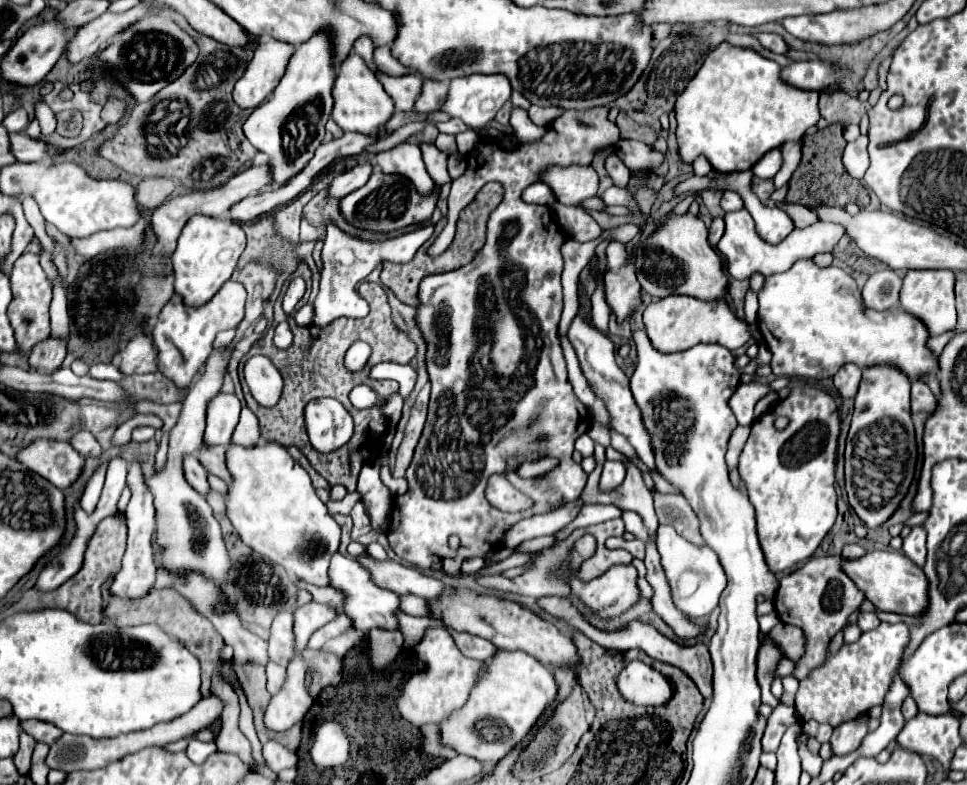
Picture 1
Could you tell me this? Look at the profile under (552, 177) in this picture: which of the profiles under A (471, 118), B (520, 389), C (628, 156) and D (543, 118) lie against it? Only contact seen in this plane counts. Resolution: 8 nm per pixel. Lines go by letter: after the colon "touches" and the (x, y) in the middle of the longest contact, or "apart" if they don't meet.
A: apart
B: touches (561, 165)
C: apart
D: apart

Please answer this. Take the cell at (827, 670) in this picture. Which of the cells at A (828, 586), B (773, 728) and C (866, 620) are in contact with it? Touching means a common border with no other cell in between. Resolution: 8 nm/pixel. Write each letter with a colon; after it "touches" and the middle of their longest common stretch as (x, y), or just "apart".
A: touches (818, 665)
B: touches (796, 713)
C: touches (872, 629)

